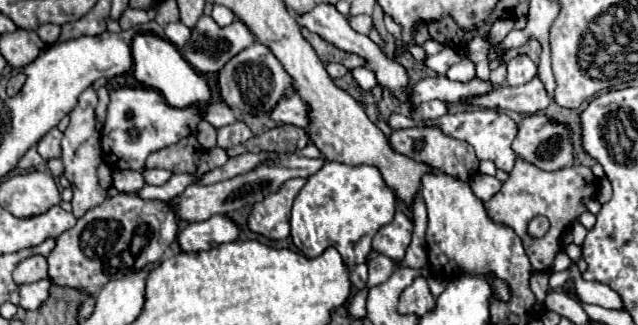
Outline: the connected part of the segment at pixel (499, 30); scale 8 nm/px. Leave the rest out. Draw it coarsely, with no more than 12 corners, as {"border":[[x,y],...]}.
{"border":[[497,19],[487,35],[489,43],[499,43],[511,29],[511,19]]}

